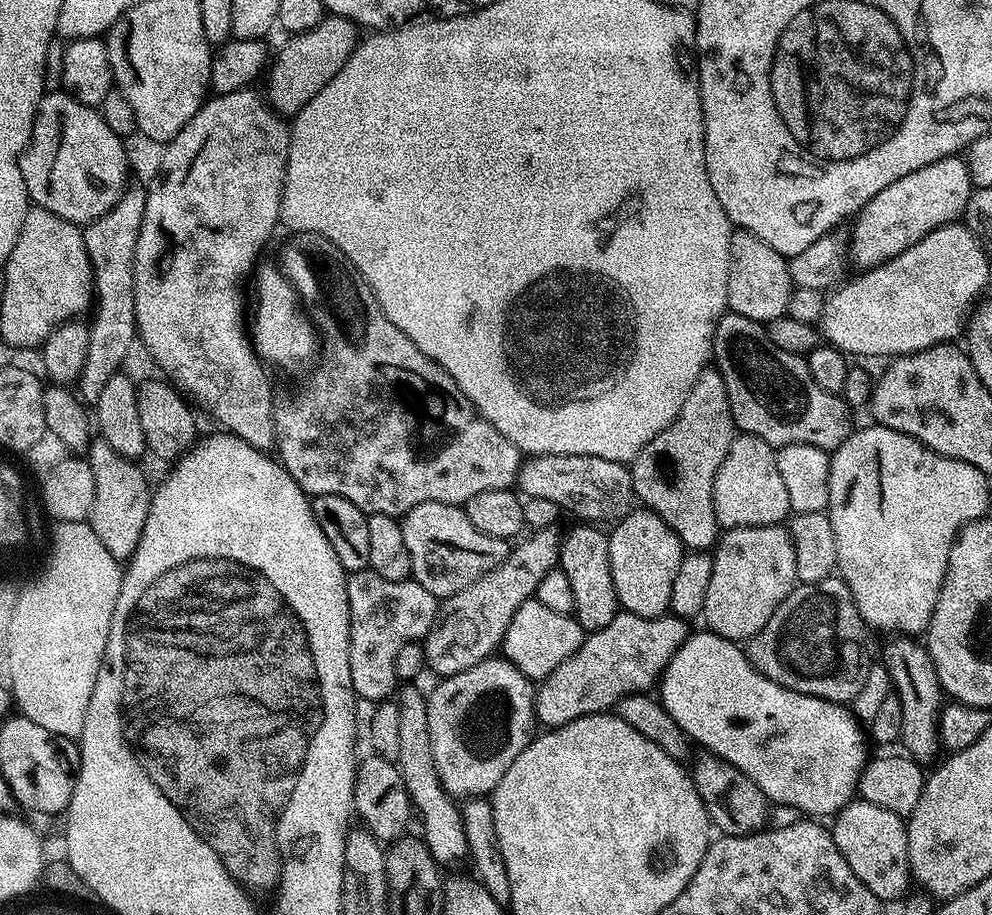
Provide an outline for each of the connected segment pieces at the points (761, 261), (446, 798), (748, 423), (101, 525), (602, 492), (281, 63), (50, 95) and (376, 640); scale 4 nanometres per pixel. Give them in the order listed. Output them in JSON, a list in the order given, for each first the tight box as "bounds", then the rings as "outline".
[{"bounds":[726,231,793,326],"outline":[[[733,231],[730,242],[730,278],[726,286],[729,313],[737,312],[744,320],[757,320],[760,326],[767,325],[768,321],[787,313],[788,299],[793,287],[788,273],[788,260],[782,254],[778,254],[778,250],[774,250],[766,242],[762,242],[762,238],[758,238],[753,232]]]},{"bounds":[395,686,468,862],"outline":[[[416,686],[401,687],[398,692],[398,758],[395,763],[404,779],[413,809],[418,816],[420,812],[421,818],[424,819],[422,839],[428,845],[433,858],[444,862],[458,856],[463,857],[467,853],[468,843],[461,809],[454,803],[453,797],[448,795],[432,761],[428,738],[428,701],[425,693],[422,694],[412,687]]]},{"bounds":[714,332,854,450],"outline":[[[732,332],[724,341],[722,340],[714,352],[714,364],[726,382],[732,421],[741,433],[761,436],[777,450],[791,444],[809,444],[825,450],[835,450],[847,436],[852,435],[854,425],[852,416],[848,413],[848,404],[843,400],[845,397],[822,390],[822,386],[818,386],[818,382],[810,378],[808,361],[803,355],[778,350],[773,344],[762,340],[760,344],[759,338],[752,332]]]},{"bounds":[86,438,152,561],"outline":[[[96,438],[86,451],[86,459],[94,474],[94,506],[90,523],[98,542],[102,544],[115,560],[127,561],[136,552],[146,526],[148,507],[152,501],[152,492],[148,480],[136,469],[137,465],[123,460],[105,440]]]},{"bounds":[514,454,634,522],"outline":[[[532,454],[516,469],[514,484],[527,499],[546,498],[546,502],[554,502],[565,513],[577,512],[584,522],[600,522],[596,520],[608,520],[611,516],[623,518],[628,515],[634,504],[632,473],[619,460],[578,454],[569,456]]]},{"bounds":[266,14,358,117],"outline":[[[328,14],[318,22],[318,26],[305,32],[289,35],[284,49],[277,56],[275,53],[266,72],[266,77],[268,76],[267,103],[281,117],[295,117],[296,113],[302,110],[302,106],[306,106],[306,102],[310,102],[310,98],[314,98],[314,94],[318,94],[318,90],[322,90],[322,86],[326,86],[326,82],[330,82],[330,78],[338,74],[338,70],[342,70],[342,66],[357,46],[356,32],[358,33],[357,25],[351,20]]]},{"bounds":[19,90,128,226],"outline":[[[50,90],[40,97],[29,144],[19,158],[19,170],[22,172],[29,199],[37,207],[50,210],[63,220],[82,226],[93,222],[113,207],[128,167],[123,139],[110,130],[93,105],[79,103],[62,90]]]},{"bounds":[346,567,438,702],"outline":[[[369,567],[363,568],[360,572],[347,573],[346,579],[348,582],[348,613],[350,614],[350,650],[348,653],[350,654],[352,689],[361,700],[379,702],[389,699],[398,688],[394,670],[398,650],[402,650],[402,646],[425,639],[436,624],[438,598],[434,594],[430,594],[430,590],[426,590],[426,586],[422,586],[414,579],[382,578],[382,574],[373,572]]]}]

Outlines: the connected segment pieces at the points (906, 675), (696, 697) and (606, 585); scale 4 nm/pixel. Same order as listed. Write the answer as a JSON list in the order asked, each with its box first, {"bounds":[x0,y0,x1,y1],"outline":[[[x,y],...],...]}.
[{"bounds":[882,638,942,765],"outline":[[[896,638],[885,650],[882,662],[892,675],[895,695],[902,702],[902,734],[899,743],[904,744],[903,751],[921,765],[928,763],[942,752],[940,741],[940,710],[942,707],[942,689],[936,667],[932,665],[932,656],[923,643],[915,644],[912,638]]]},{"bounds":[659,631,870,818],"outline":[[[693,631],[668,664],[659,688],[660,703],[670,718],[678,722],[687,739],[697,740],[704,747],[701,749],[746,773],[771,803],[773,800],[776,804],[797,808],[808,818],[832,818],[851,804],[857,795],[860,777],[864,775],[870,759],[864,745],[866,732],[860,729],[861,721],[843,704],[807,696],[767,680],[750,665],[737,641],[722,638],[717,632]]]},{"bounds":[558,526,621,634],"outline":[[[580,526],[564,538],[559,545],[558,566],[570,578],[570,590],[574,590],[574,615],[577,622],[584,628],[585,633],[591,634],[610,626],[614,622],[617,612],[621,611],[620,600],[614,590],[614,578],[610,570],[610,550],[608,549],[608,536],[600,533],[596,526]]]}]

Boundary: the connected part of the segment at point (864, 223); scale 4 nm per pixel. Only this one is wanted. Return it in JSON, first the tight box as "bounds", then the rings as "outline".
{"bounds":[852,155,973,269],"outline":[[[959,155],[943,156],[938,162],[930,162],[930,166],[914,170],[914,174],[890,182],[854,217],[852,260],[857,269],[877,268],[943,224],[959,221],[973,191],[967,163]]]}

